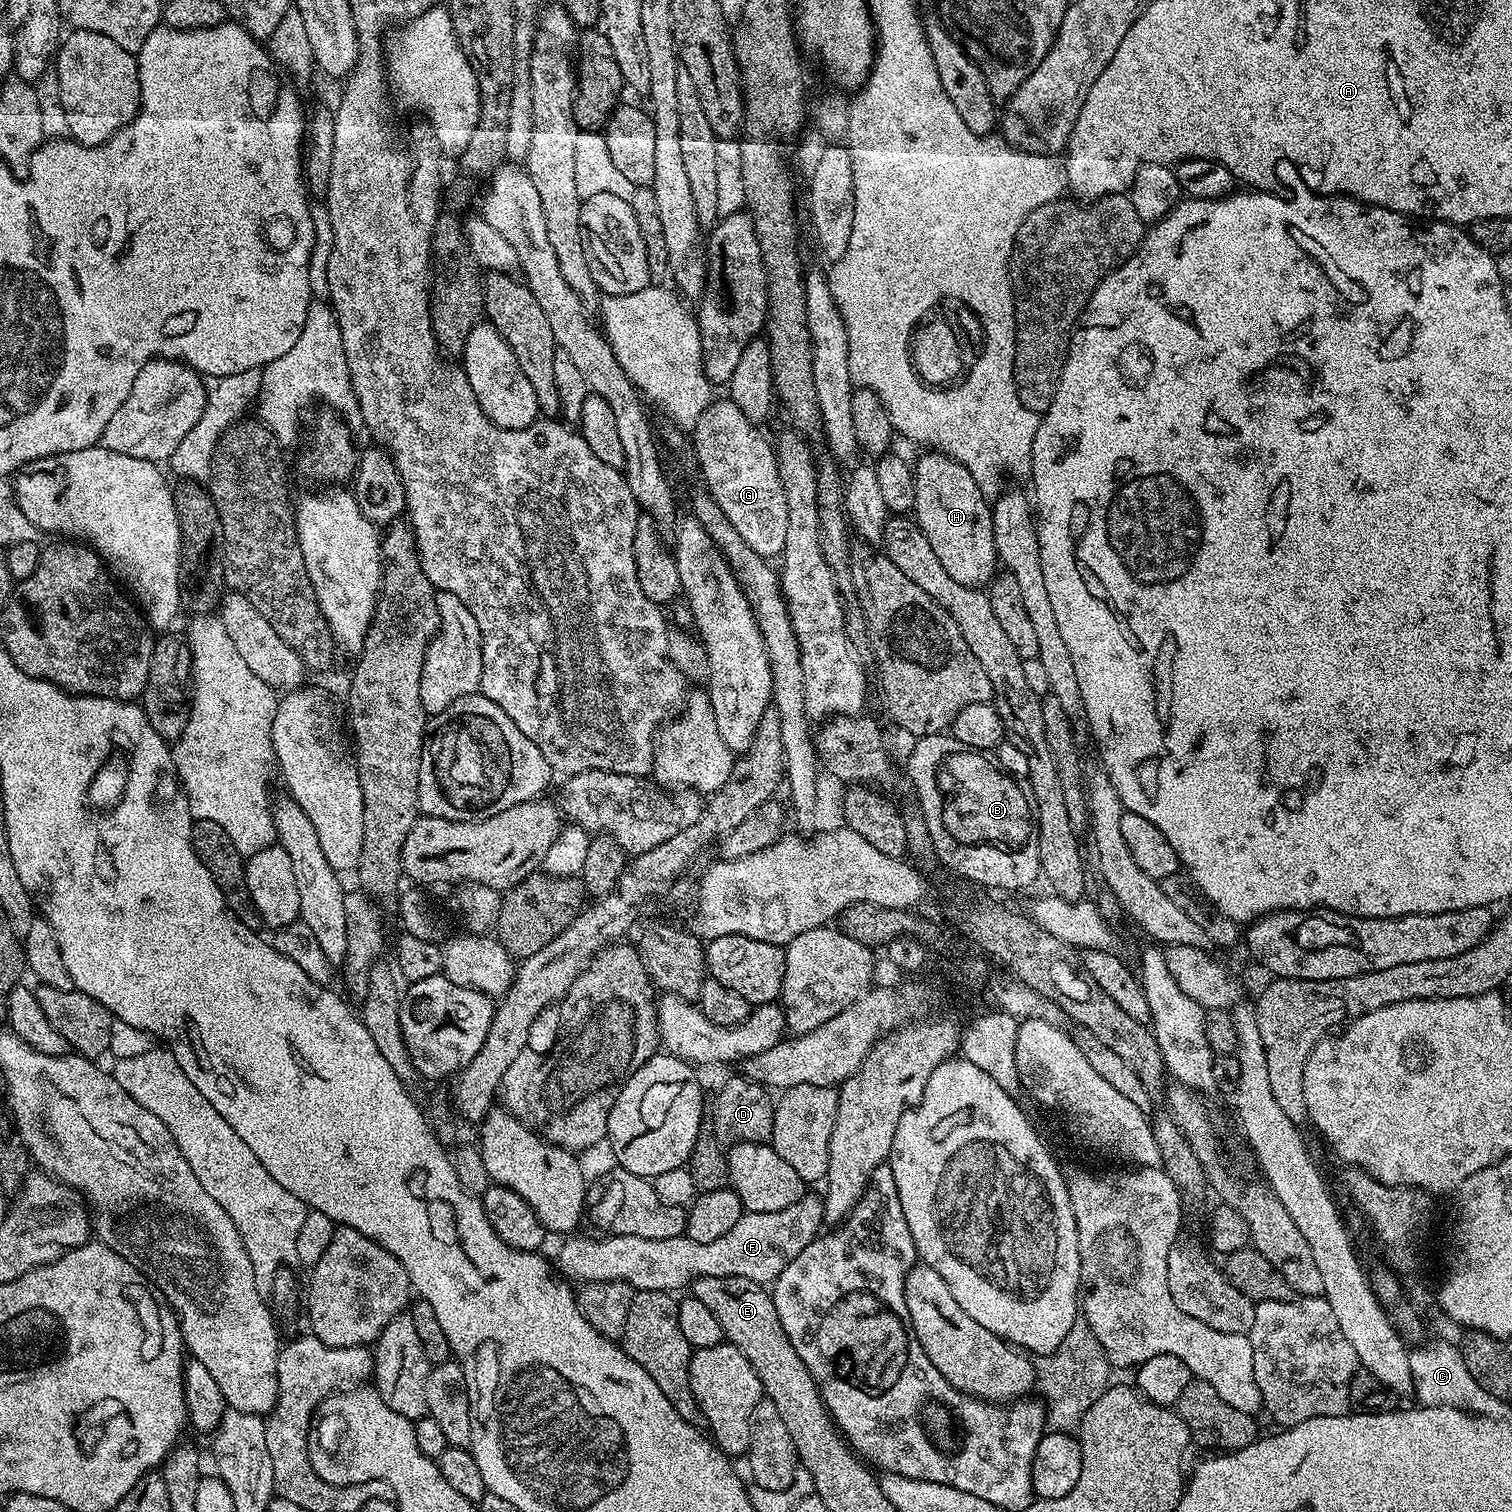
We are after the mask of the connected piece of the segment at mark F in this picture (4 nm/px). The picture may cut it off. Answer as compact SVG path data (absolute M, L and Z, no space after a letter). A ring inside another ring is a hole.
M805 1194L800 1197L798 1202L794 1202L794 1206L786 1206L786 1210L774 1210L774 1214L758 1214L757 1212L745 1212L738 1222L734 1222L733 1228L726 1234L722 1234L722 1238L714 1238L714 1242L706 1242L699 1244L688 1237L687 1234L678 1238L666 1238L665 1240L655 1240L654 1238L634 1238L633 1236L606 1236L603 1238L592 1238L596 1240L572 1240L576 1238L568 1238L564 1245L560 1248L560 1268L569 1276L567 1279L580 1280L579 1282L591 1282L593 1280L624 1280L636 1292L667 1292L669 1294L679 1293L679 1288L687 1289L693 1280L700 1276L737 1276L738 1278L750 1278L754 1282L767 1285L769 1282L775 1281L778 1274L782 1274L782 1270L786 1270L786 1266L790 1262L794 1262L794 1258L798 1258L798 1254L802 1254L802 1250L806 1250L806 1246L810 1246L810 1242L821 1235L822 1225L824 1224L824 1202L819 1195L811 1196Z

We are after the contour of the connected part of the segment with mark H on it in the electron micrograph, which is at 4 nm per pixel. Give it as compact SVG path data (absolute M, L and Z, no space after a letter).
M935 450L925 451L924 454L925 456L914 464L916 479L914 482L914 519L916 524L922 530L922 534L926 534L926 542L930 542L930 547L934 549L938 562L942 562L946 574L950 574L954 582L962 582L962 586L983 589L992 583L998 572L992 504L974 482L970 471L954 458Z

